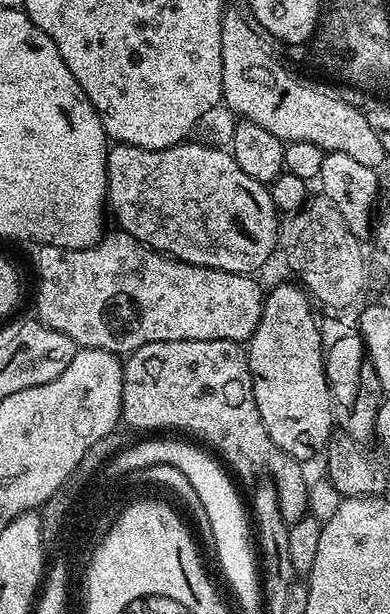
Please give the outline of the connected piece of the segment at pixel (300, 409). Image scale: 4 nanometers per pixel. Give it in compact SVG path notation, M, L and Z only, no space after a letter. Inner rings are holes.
M278 284L265 293L262 317L248 341L248 359L256 410L260 410L268 438L295 460L307 462L327 451L336 417L326 380L320 320L314 317L311 297L294 284Z

